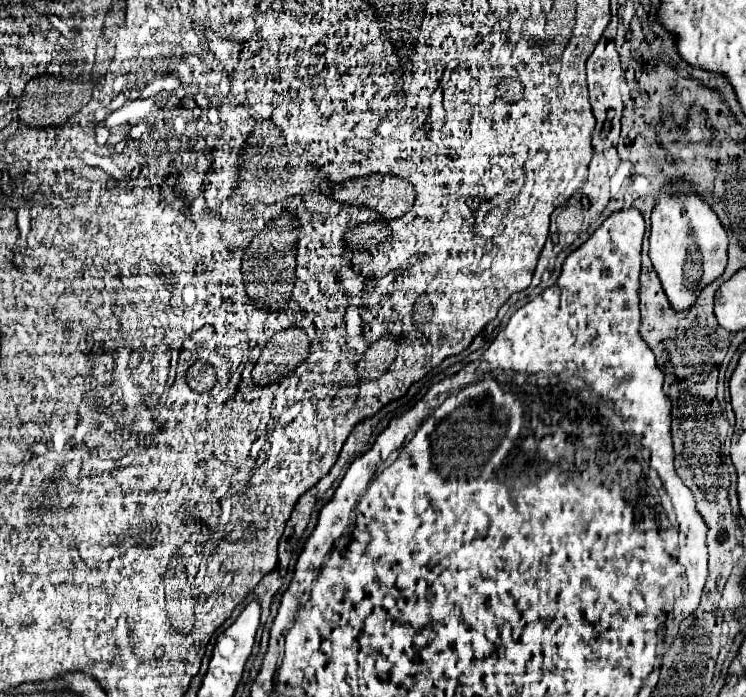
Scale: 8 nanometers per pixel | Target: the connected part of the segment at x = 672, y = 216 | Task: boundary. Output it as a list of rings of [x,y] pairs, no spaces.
[[[663,189],[651,215],[649,243],[651,263],[675,311],[687,311],[693,307],[699,291],[721,277],[727,265],[727,233],[711,207],[697,195],[671,197]]]

